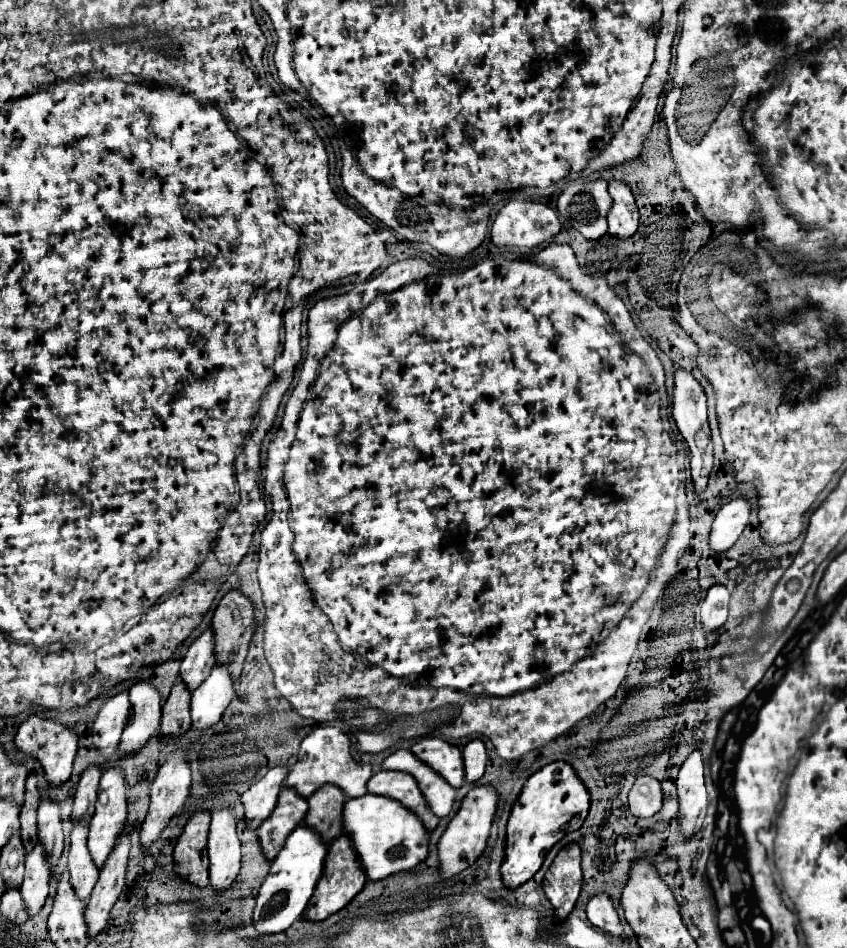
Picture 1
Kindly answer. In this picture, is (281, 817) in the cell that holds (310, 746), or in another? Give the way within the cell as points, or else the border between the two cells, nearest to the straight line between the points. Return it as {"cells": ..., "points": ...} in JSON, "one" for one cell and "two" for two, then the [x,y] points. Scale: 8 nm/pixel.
{"cells":"two","points":[[285,786],[289,786],[290,788],[297,790],[302,796],[304,796],[304,798],[307,799]]}

